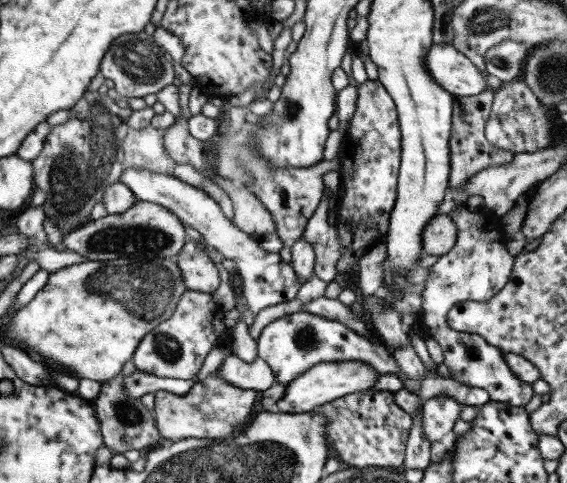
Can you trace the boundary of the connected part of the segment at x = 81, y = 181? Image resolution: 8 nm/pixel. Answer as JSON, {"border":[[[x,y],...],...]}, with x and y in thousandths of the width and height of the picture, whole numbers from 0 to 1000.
{"border":[[[155,174],[146,199],[120,226],[120,246],[92,259],[78,284],[72,315],[53,335],[58,350],[58,385],[78,398],[74,437],[78,447],[92,455],[106,484],[115,487],[152,464],[159,451],[159,435],[182,408],[189,375],[198,360],[215,346],[219,317],[212,306],[212,288],[220,282],[222,232],[212,236],[212,222],[198,215],[198,199],[189,180],[176,186],[159,186]]]}

